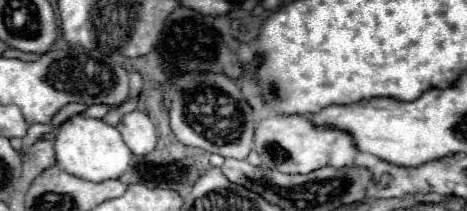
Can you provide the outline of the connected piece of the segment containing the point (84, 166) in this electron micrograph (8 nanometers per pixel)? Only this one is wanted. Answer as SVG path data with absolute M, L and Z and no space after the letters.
M78 114L62 124L54 140L54 150L56 150L56 164L64 172L84 178L88 182L116 180L128 170L128 164L132 160L132 152L128 150L126 142L122 140L120 132L114 126L108 126L96 118L82 118Z

